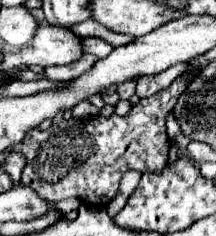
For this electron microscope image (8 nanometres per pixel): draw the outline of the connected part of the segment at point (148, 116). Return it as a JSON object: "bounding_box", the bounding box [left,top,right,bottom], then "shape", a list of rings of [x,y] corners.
{"bounding_box":[18,67,198,207],"shape":[[[188,67],[188,71],[180,79],[176,79],[168,89],[162,89],[160,93],[156,93],[152,97],[140,99],[126,117],[112,115],[112,117],[104,119],[98,115],[94,119],[62,121],[60,125],[52,125],[46,131],[32,129],[26,135],[26,139],[22,143],[18,143],[18,153],[22,153],[26,157],[26,167],[22,171],[22,183],[30,185],[40,197],[44,197],[48,201],[80,197],[84,203],[88,203],[92,207],[108,207],[108,203],[118,193],[120,179],[126,171],[134,169],[140,173],[156,173],[156,171],[164,169],[164,165],[168,161],[168,151],[172,145],[168,139],[168,133],[166,133],[166,117],[174,109],[180,93],[188,87],[188,83],[192,83],[194,75],[198,75],[198,71],[194,73],[192,67]]]}

